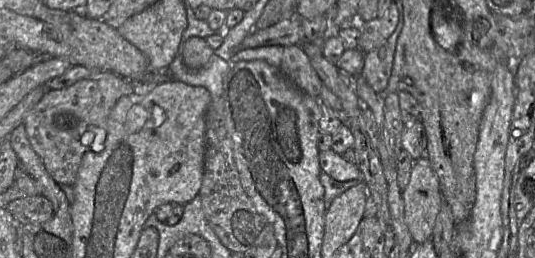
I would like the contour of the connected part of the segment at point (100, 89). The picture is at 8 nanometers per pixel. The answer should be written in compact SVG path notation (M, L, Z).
M98 71L95 77L82 79L63 89L48 89L39 103L24 118L27 137L32 149L42 161L47 173L58 185L72 186L75 183L83 155L88 151L82 144L82 137L95 127L106 128L107 118L117 101L135 92L135 84L113 72Z

